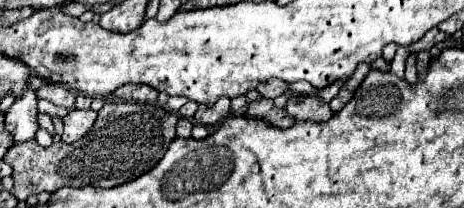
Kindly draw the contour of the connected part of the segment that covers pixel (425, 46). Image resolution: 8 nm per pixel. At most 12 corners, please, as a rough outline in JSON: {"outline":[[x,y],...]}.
{"outline":[[429,30],[411,46],[413,54],[429,50],[433,44],[447,38],[441,30]]}

